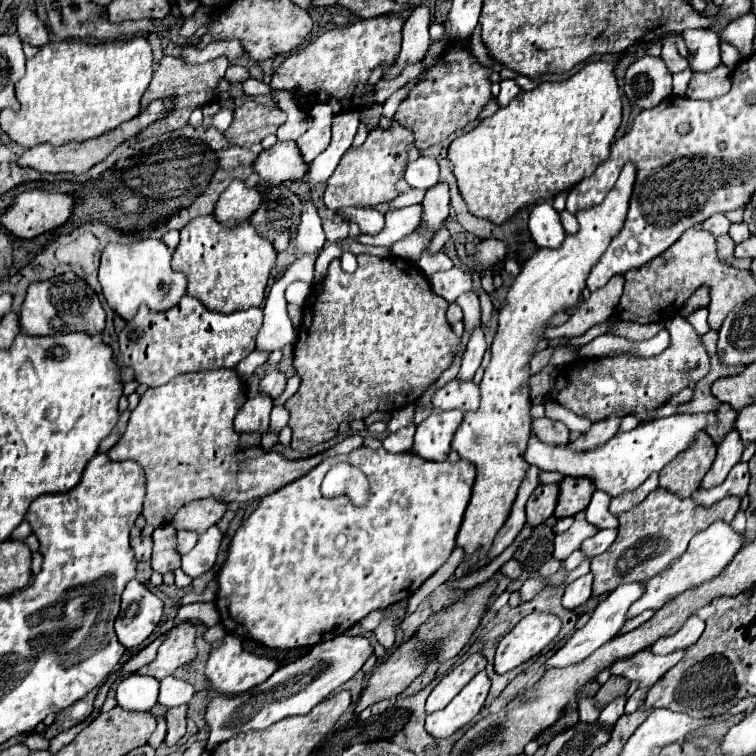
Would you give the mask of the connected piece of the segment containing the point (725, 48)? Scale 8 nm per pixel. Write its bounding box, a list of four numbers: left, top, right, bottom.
[720,43,740,69]

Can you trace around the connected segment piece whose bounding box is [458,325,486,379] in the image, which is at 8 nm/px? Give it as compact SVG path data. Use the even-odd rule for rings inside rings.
M476 325L472 329L472 333L470 333L470 339L468 339L468 345L466 345L466 353L462 357L462 367L460 367L458 379L472 379L474 377L476 369L480 367L484 351L486 351L486 339L484 339L482 327Z

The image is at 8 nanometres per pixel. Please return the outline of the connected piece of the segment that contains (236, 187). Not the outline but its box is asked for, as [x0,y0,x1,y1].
[214,181,260,225]

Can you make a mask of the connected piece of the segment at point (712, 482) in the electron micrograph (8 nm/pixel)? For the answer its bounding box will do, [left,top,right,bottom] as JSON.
[702,429,744,489]

